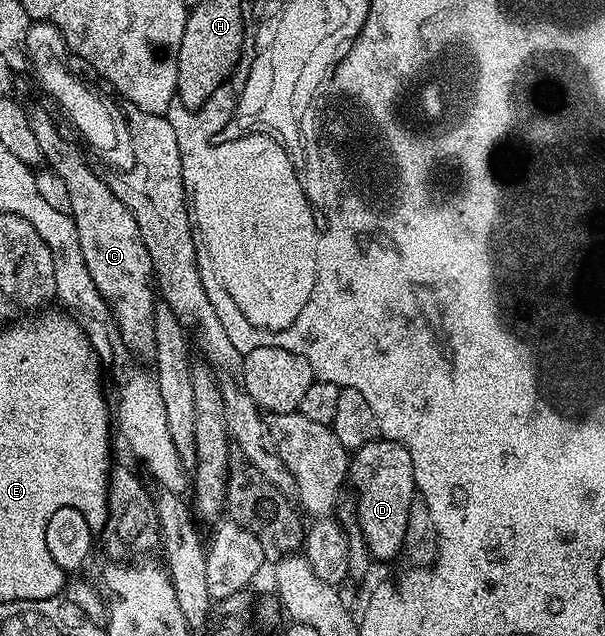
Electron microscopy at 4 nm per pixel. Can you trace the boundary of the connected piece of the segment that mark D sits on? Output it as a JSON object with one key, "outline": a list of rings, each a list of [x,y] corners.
{"outline":[[[378,438],[356,449],[349,462],[348,483],[357,493],[359,526],[374,561],[393,560],[402,555],[407,534],[407,518],[417,492],[417,478],[411,454],[399,442]]]}

